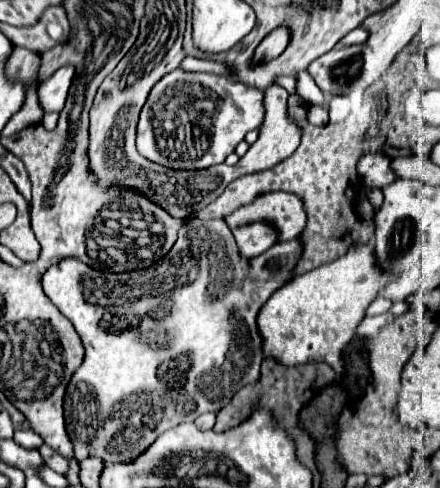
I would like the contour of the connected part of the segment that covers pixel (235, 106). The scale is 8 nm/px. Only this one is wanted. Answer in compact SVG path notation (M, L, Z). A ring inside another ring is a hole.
M176 69L174 73L170 73L170 75L166 75L162 81L158 81L158 85L152 89L152 93L150 93L150 97L148 97L148 101L146 101L146 105L144 105L144 109L142 109L142 113L140 113L140 121L138 121L138 139L136 139L136 145L138 145L138 153L142 155L142 157L146 157L146 159L150 159L150 161L154 161L154 163L158 163L158 165L164 165L164 167L170 167L170 169L206 169L206 167L212 167L212 165L218 165L218 163L224 163L224 159L230 155L230 153L234 153L234 149L236 149L236 145L244 139L244 135L248 133L248 131L252 131L252 129L260 129L260 125L264 123L264 91L262 89L256 89L256 87L250 87L250 85L246 85L246 83L242 83L242 81L236 81L234 79L234 91L232 91L232 79L228 77L228 79L220 79L218 81L218 77L214 79L208 79L208 75L206 73L186 73L186 71L182 71L182 69ZM176 83L186 83L188 85L188 89L194 89L194 85L198 83L198 85L202 85L202 87L206 87L206 89L210 89L212 93L216 93L218 95L218 101L216 101L216 111L214 111L214 115L212 115L212 129L204 129L202 127L202 139L200 141L192 141L192 143L186 143L186 135L182 135L176 127L180 127L180 119L178 119L178 115L174 113L174 109L172 109L172 113L166 109L166 103L170 103L170 101L166 101L166 95L168 95L168 91L166 91L166 87L174 87Z

